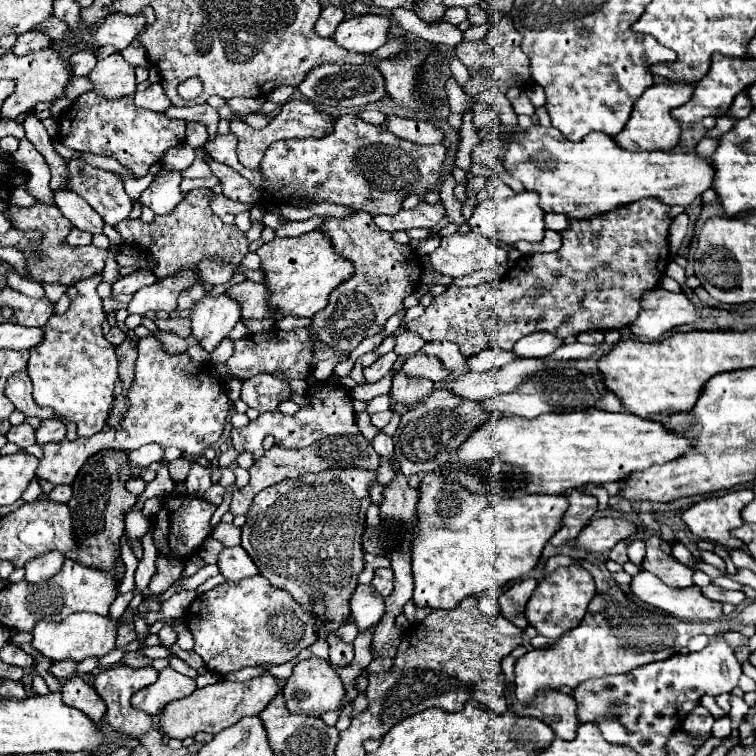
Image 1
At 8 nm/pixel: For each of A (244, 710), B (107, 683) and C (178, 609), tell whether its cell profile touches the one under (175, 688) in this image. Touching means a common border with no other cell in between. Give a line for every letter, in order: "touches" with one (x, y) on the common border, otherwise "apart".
A: touches (174, 700)
B: touches (137, 691)
C: apart

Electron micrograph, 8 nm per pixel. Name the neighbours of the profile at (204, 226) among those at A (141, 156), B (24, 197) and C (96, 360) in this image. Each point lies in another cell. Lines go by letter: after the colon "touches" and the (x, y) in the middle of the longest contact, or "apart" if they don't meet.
A: apart
B: apart
C: apart

